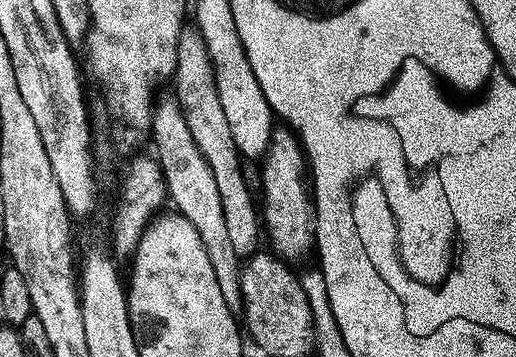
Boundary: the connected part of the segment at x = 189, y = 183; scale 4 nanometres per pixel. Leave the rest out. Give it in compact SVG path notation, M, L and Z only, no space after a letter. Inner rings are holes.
M174 99L163 100L154 107L149 131L153 134L153 151L156 162L162 169L163 179L166 181L168 197L174 209L185 216L194 226L205 250L213 270L217 275L217 282L221 287L221 296L232 313L242 309L239 282L239 256L233 252L229 232L226 231L225 214L221 207L217 184L213 179L212 170L207 161L201 156L200 150L193 144L189 135L188 125Z

